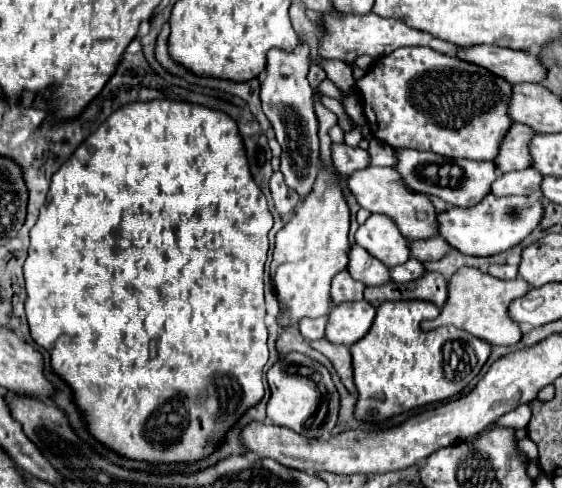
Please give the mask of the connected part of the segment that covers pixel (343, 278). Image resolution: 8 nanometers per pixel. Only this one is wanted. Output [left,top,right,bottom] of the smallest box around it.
[332,270,364,304]

